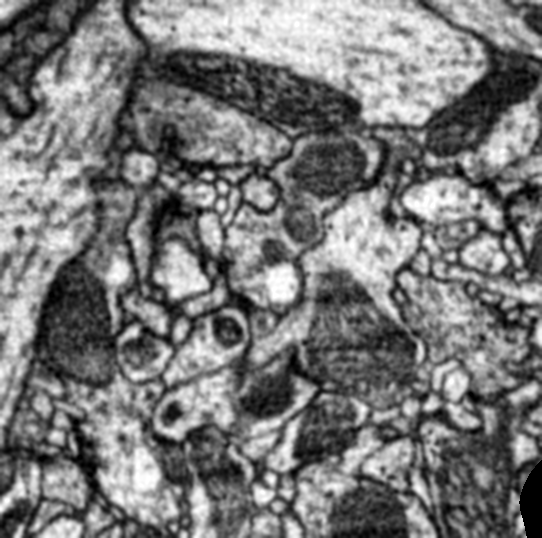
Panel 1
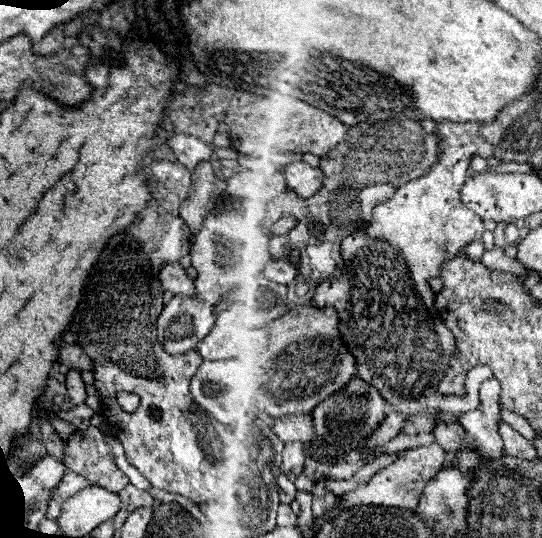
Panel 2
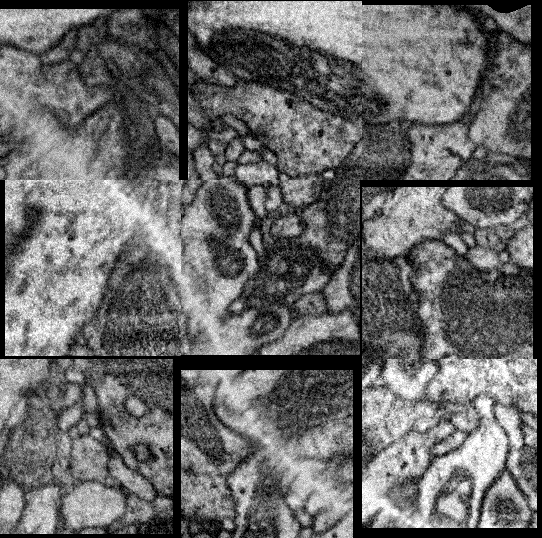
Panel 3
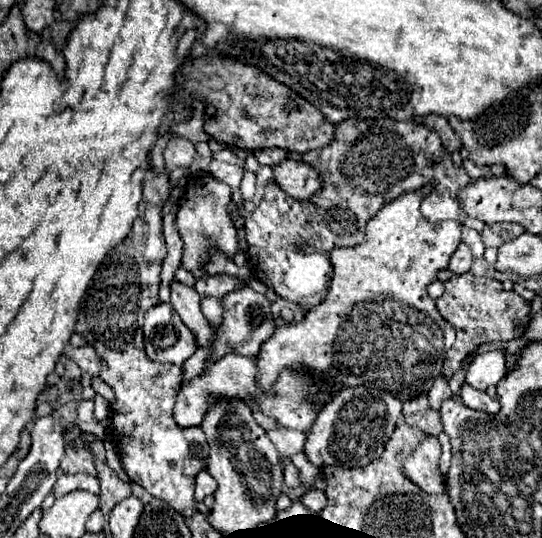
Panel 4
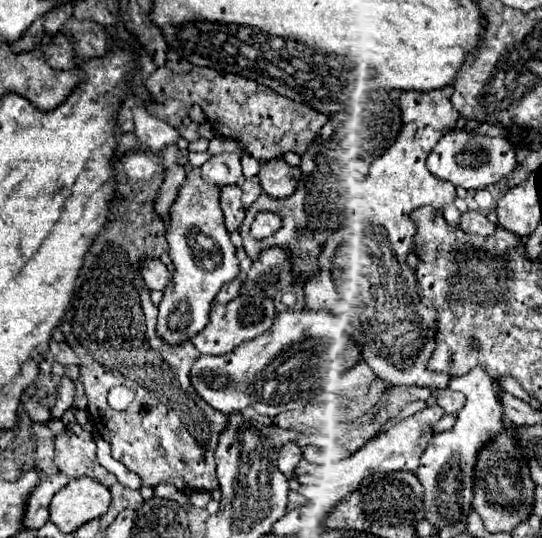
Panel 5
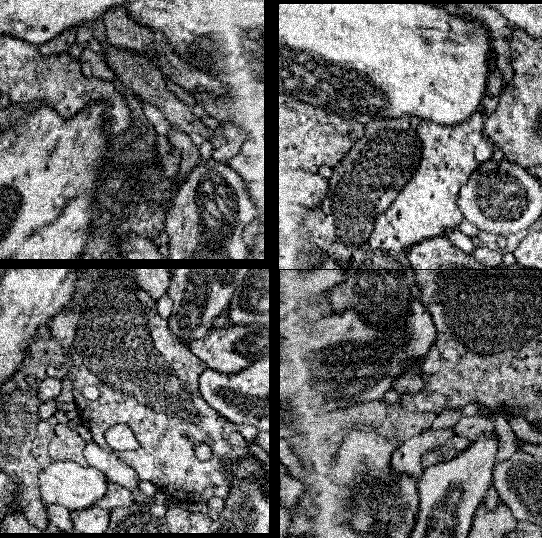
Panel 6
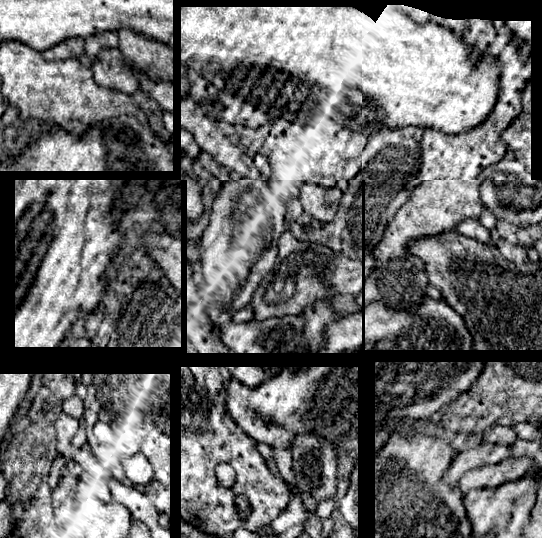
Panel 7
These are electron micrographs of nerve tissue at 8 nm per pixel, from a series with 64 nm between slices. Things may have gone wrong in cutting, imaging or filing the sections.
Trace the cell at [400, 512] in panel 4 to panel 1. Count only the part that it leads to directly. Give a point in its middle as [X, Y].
[355, 525]

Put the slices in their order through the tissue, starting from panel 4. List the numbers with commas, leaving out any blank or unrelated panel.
4, 1, 2, 5, 3, 6, 7

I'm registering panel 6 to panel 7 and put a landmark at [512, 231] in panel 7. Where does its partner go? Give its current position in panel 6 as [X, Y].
[491, 236]

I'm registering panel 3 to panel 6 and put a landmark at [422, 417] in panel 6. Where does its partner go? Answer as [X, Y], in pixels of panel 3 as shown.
[425, 406]

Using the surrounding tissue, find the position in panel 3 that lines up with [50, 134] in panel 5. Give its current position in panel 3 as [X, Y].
[72, 147]

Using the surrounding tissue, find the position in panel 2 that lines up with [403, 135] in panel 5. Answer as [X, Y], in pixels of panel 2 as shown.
[431, 161]

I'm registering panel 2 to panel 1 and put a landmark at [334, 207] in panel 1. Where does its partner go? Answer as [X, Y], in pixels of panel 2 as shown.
[390, 199]

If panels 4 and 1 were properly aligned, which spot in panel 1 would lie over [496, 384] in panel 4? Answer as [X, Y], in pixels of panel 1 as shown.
[467, 395]

